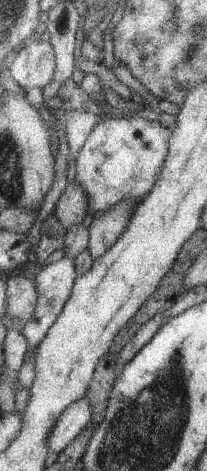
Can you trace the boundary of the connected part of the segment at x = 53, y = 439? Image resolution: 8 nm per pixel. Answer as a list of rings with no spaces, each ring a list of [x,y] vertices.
[[[86,397],[68,405],[49,432],[47,445],[50,451],[63,451],[81,433],[91,416],[92,405]]]

